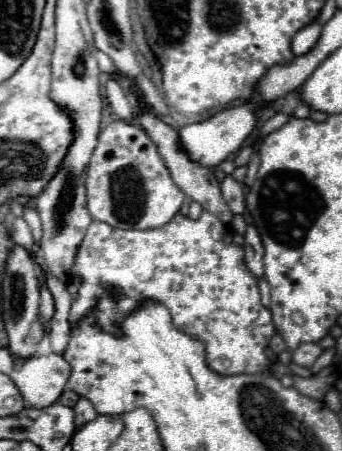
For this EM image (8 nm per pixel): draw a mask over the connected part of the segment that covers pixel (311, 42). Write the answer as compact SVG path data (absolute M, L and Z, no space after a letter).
M312 22L310 26L304 26L292 40L292 52L296 56L308 54L316 46L316 42L320 38L320 32L322 32L322 26L318 22Z

